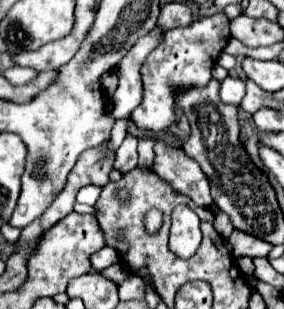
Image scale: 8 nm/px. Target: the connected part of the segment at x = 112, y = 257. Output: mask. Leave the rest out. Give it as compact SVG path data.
M103 247L103 249L99 249L99 251L93 255L93 259L91 259L91 269L93 269L93 271L103 271L105 267L109 267L109 265L113 265L113 263L117 263L117 261L119 261L117 251L111 249L111 247Z

